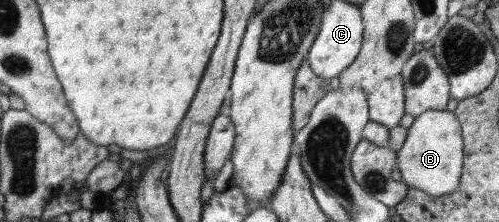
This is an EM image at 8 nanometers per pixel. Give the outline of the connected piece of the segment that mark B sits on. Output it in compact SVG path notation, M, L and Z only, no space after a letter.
M425 110L407 129L403 146L396 151L396 178L408 189L421 190L430 197L451 194L460 184L464 163L461 125L447 110Z

